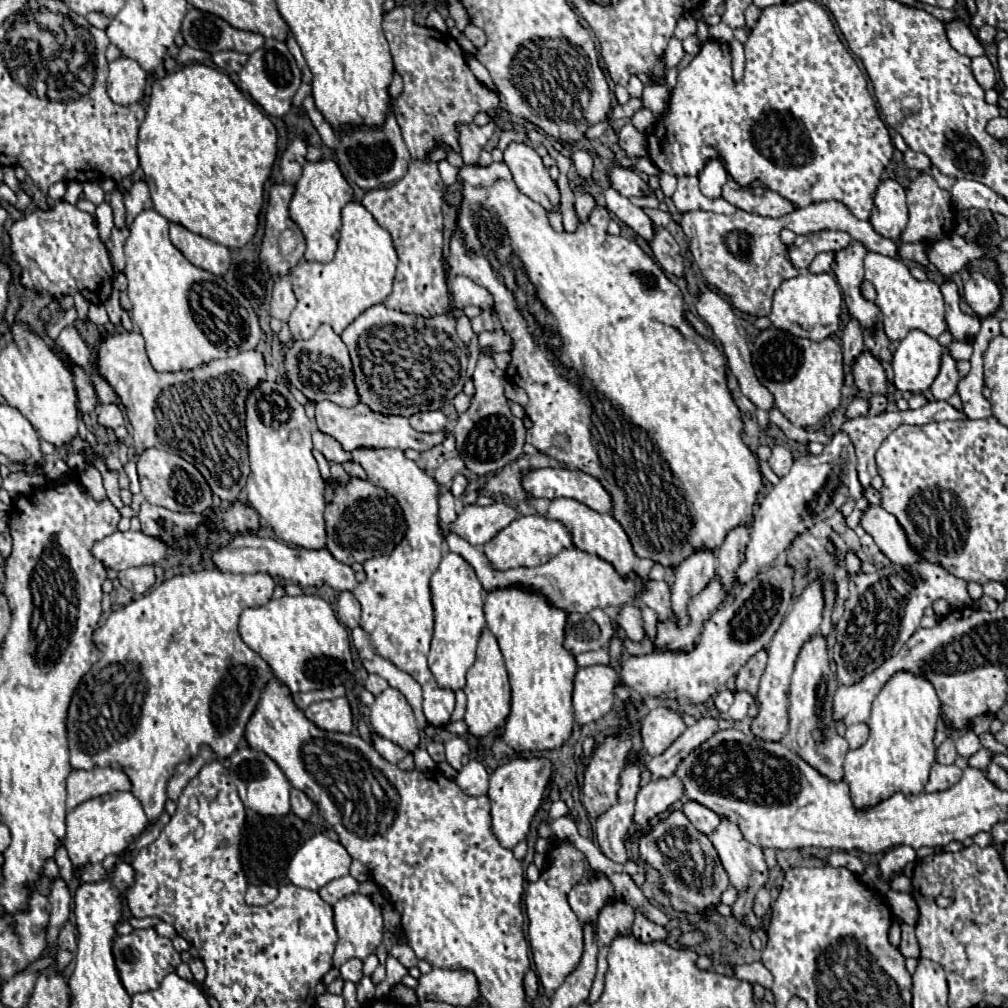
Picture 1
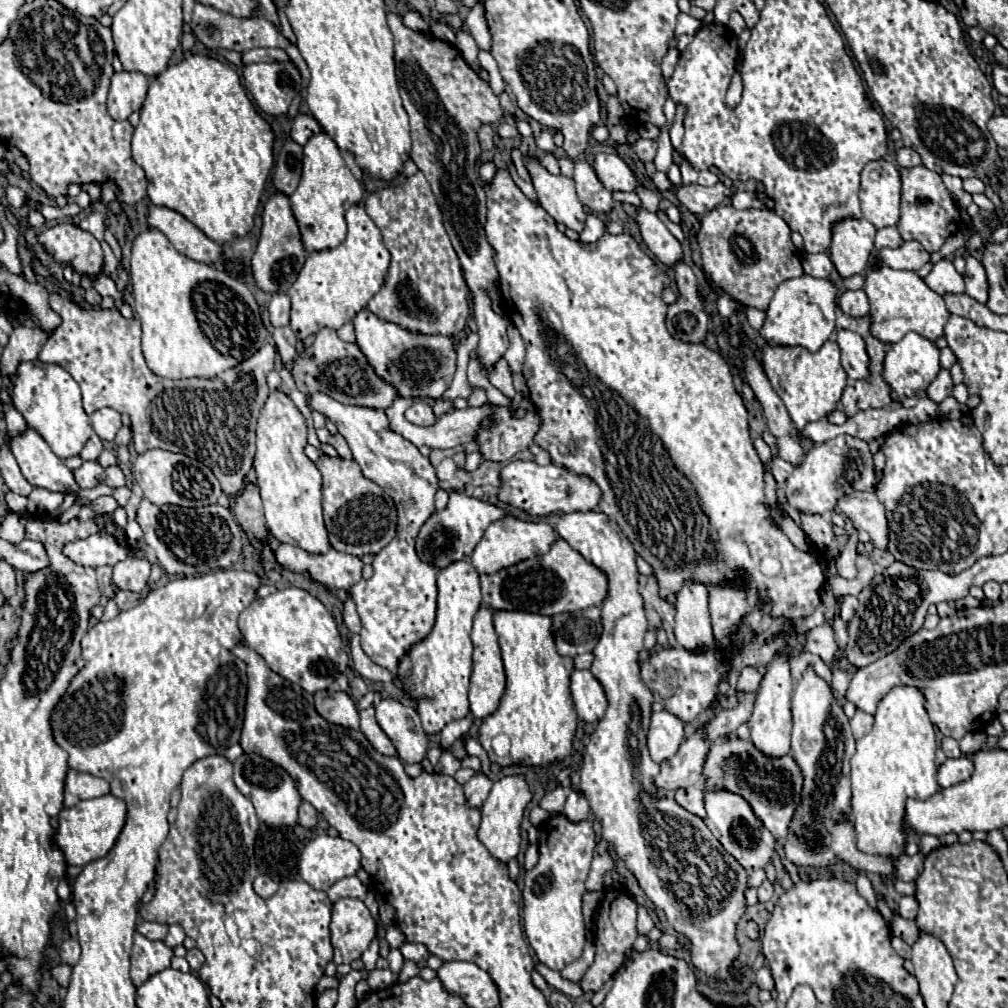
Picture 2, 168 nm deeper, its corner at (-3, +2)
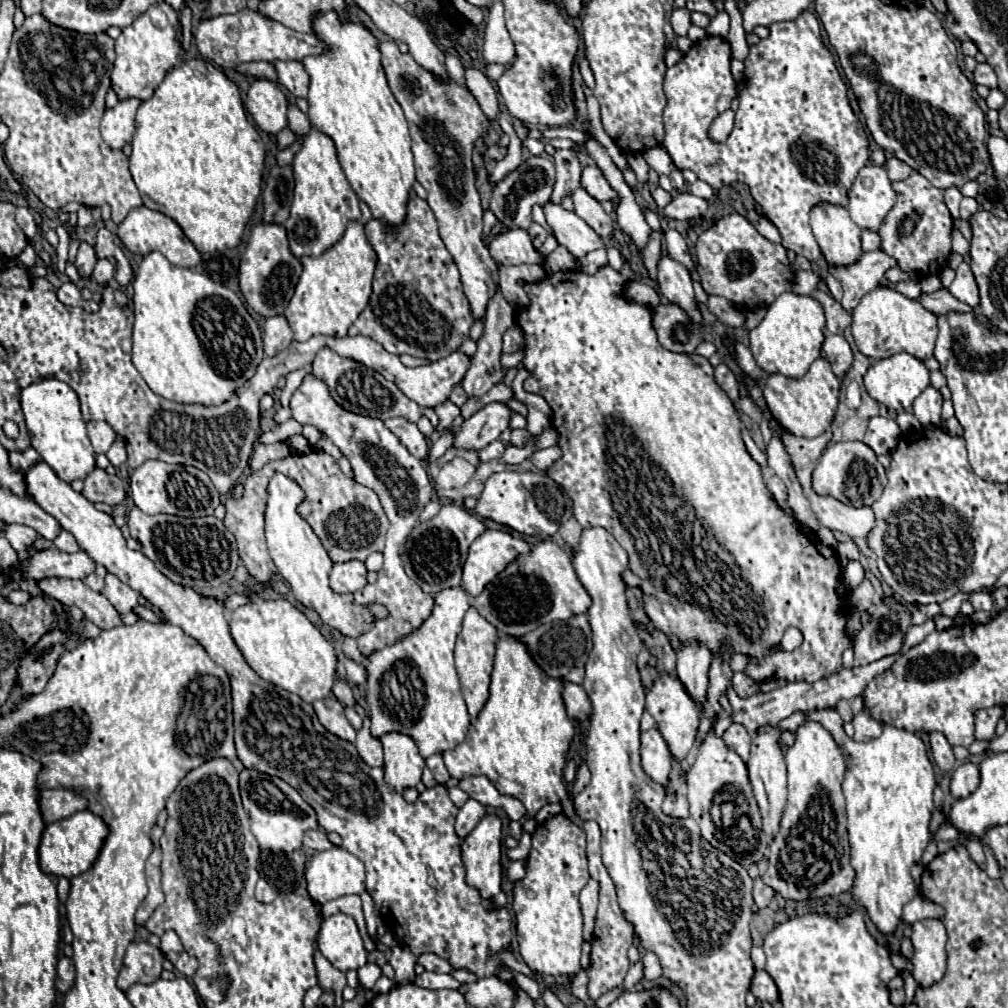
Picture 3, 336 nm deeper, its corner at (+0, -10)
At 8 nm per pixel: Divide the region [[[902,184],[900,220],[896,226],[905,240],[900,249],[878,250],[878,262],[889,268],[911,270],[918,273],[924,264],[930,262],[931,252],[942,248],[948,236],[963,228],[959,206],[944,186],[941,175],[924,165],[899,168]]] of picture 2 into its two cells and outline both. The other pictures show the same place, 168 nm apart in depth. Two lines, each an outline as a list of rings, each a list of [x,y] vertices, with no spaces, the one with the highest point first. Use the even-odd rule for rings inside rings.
[[[924,165],[899,168],[902,184],[900,220],[896,226],[905,242],[918,241],[927,252],[942,248],[948,236],[963,228],[959,206],[944,186],[941,175]]]
[[[918,241],[904,242],[900,249],[882,249],[877,252],[878,262],[889,268],[911,270],[918,273],[924,264],[930,262],[927,252]]]

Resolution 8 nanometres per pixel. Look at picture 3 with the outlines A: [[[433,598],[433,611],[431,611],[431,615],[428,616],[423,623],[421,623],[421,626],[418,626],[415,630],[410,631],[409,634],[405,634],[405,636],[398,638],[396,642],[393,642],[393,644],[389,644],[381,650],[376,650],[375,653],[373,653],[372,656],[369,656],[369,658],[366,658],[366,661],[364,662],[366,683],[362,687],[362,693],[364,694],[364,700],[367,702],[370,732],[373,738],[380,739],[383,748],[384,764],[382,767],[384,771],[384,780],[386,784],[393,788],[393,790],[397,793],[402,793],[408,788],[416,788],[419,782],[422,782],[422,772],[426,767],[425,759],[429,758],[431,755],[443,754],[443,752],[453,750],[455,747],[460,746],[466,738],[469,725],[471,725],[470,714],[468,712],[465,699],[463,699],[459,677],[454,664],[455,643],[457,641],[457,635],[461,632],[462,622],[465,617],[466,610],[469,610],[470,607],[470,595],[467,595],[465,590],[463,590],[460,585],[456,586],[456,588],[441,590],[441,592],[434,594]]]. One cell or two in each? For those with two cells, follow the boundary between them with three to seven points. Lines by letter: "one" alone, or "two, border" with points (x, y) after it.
A: two, border (380, 739), (389, 732), (405, 733), (414, 741), (418, 753), (424, 759)

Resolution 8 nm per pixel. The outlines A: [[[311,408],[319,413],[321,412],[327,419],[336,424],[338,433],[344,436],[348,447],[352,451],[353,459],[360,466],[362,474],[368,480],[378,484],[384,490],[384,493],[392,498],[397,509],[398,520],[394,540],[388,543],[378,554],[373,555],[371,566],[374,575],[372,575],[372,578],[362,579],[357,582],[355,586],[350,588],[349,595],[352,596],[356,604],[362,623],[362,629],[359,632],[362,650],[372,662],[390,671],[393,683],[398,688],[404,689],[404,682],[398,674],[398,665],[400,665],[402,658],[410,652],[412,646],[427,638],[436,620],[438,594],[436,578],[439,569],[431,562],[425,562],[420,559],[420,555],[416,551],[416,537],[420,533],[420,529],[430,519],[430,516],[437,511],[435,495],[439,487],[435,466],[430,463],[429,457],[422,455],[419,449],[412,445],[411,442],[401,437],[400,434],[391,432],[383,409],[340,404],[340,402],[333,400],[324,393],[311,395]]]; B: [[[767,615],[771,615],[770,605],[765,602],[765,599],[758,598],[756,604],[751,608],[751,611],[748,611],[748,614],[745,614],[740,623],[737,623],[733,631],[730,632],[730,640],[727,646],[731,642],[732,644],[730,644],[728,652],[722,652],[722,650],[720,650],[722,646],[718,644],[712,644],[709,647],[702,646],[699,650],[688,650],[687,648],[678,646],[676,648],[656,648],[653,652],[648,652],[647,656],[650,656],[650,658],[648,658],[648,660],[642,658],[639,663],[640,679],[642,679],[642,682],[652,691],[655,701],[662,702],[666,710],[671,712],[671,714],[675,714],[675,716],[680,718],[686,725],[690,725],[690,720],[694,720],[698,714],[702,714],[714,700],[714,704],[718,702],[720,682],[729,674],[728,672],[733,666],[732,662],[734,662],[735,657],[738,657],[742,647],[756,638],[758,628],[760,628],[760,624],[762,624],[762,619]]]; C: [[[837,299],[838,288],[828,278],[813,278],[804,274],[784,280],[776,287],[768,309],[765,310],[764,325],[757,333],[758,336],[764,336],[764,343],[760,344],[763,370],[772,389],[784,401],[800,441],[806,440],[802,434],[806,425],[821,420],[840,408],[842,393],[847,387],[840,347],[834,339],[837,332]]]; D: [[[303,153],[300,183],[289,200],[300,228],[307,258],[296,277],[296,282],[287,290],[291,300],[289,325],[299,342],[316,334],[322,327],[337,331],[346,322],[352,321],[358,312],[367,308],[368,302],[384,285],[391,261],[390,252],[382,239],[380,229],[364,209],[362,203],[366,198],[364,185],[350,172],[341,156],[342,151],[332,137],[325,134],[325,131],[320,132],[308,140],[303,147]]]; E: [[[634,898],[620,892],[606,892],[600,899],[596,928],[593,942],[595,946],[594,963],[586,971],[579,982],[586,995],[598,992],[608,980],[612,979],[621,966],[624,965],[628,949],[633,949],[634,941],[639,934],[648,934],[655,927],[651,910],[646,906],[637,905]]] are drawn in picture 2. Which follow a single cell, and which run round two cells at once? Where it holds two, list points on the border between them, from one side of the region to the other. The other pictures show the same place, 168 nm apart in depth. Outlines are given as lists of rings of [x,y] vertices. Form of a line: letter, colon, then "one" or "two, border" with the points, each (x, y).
A: one
B: one
C: two, border (833, 338), (827, 339), (815, 351), (811, 351), (802, 345), (764, 343)
D: two, border (361, 202), (352, 205), (346, 211), (346, 235), (338, 245), (307, 254)
E: two, border (637, 905), (636, 928), (639, 933)

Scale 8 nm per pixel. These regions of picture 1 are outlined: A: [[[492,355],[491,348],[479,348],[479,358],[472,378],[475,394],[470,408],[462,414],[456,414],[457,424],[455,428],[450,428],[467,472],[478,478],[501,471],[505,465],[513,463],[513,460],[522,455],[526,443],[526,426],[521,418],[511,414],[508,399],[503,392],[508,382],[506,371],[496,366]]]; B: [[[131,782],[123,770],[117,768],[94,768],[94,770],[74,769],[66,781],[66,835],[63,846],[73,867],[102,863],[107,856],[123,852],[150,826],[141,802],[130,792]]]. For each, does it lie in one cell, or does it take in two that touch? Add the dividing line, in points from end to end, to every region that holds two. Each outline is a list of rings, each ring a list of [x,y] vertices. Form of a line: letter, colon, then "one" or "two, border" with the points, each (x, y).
A: one
B: two, border (129, 791), (114, 790), (103, 795), (91, 797), (68, 811)

